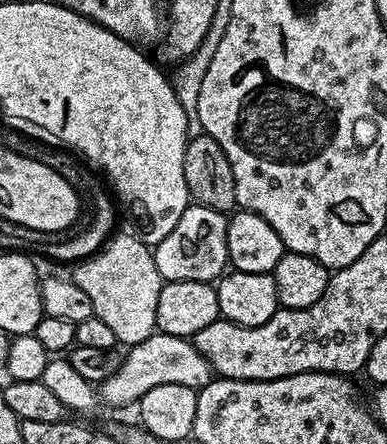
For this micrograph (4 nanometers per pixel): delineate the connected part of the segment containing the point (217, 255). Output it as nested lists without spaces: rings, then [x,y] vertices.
[[[191,205],[179,217],[175,229],[163,237],[153,247],[155,266],[159,268],[162,280],[171,281],[203,281],[213,283],[226,274],[229,254],[227,253],[228,218],[215,209],[207,209],[200,205]]]

